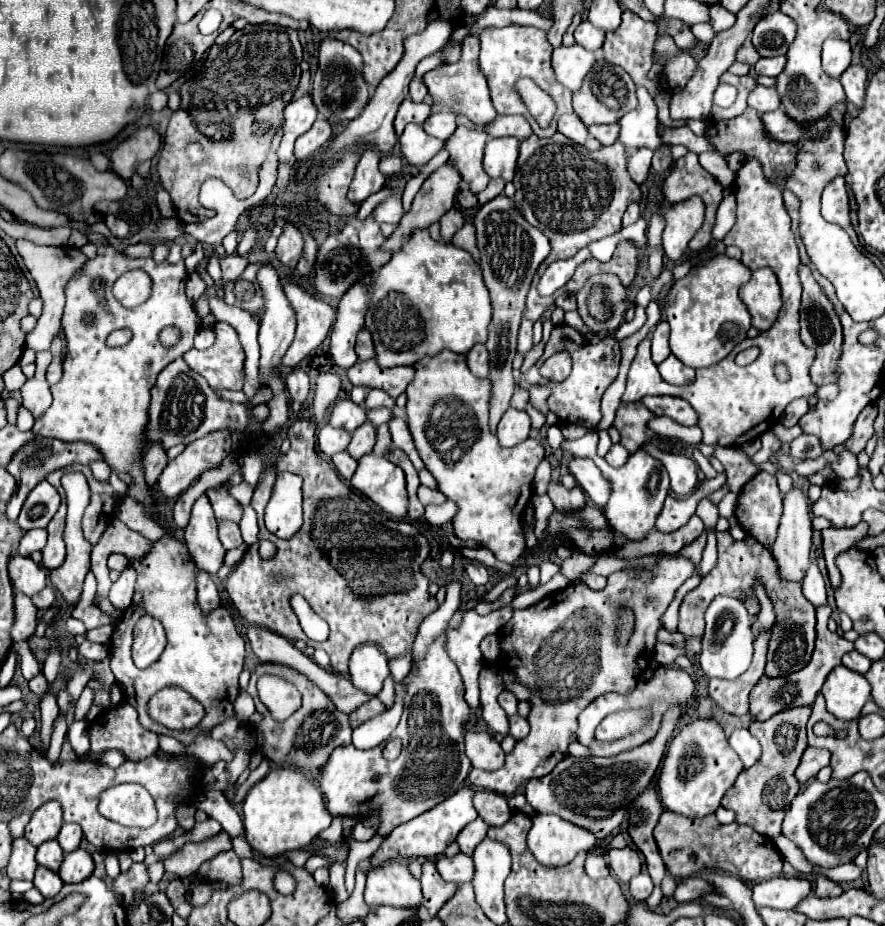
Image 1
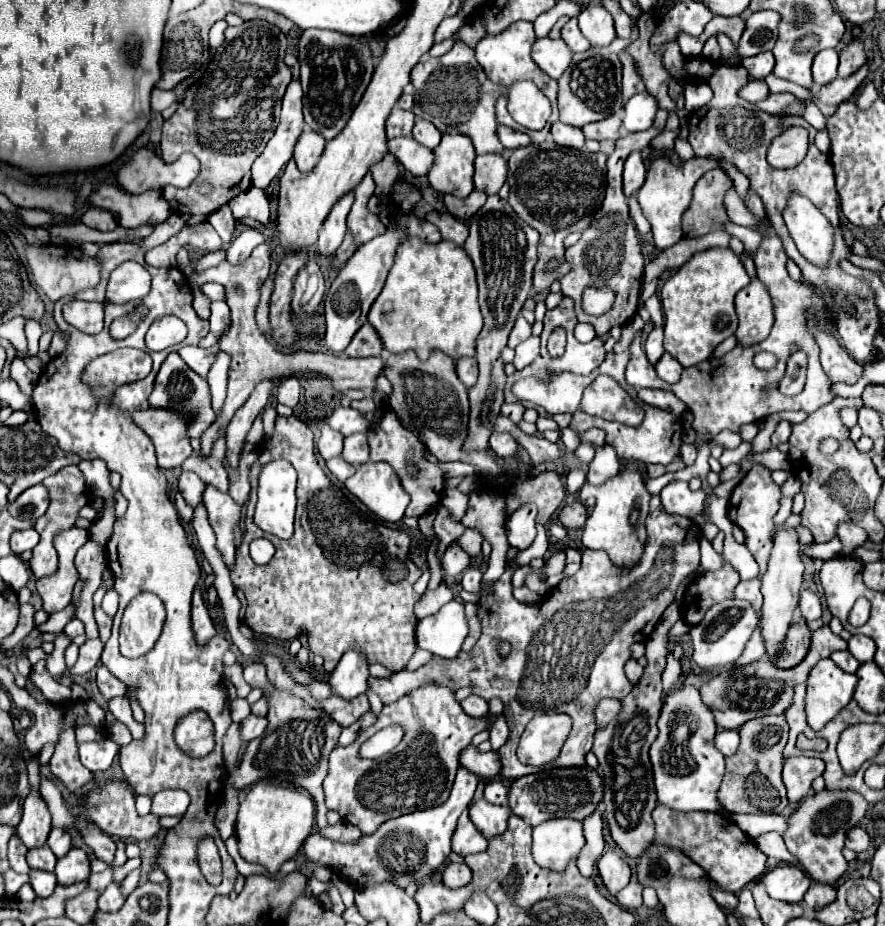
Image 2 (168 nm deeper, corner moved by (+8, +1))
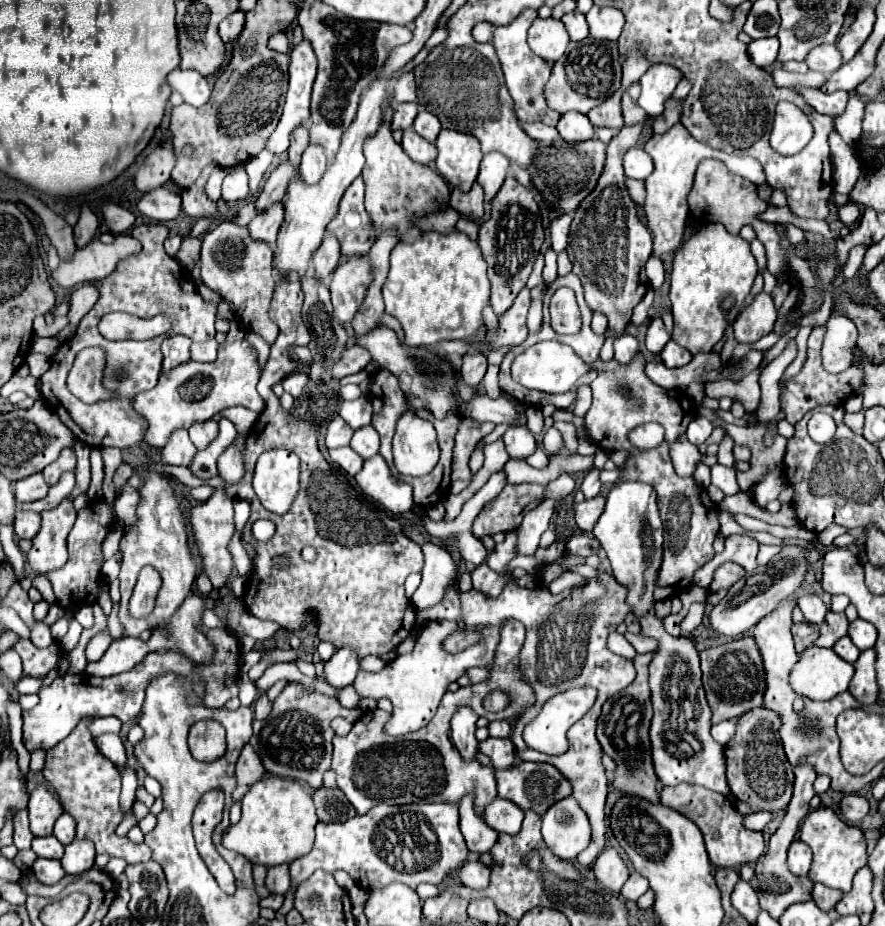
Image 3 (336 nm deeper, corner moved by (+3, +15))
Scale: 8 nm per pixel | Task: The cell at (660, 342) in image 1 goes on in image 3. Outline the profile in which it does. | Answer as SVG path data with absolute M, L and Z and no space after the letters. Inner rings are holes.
M652 319L652 323L648 325L648 333L646 333L646 349L650 353L660 353L668 341L670 341L670 335L662 319Z

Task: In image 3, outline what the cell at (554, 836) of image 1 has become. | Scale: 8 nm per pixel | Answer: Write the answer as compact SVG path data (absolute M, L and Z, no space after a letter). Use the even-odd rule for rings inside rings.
M574 797L554 803L542 815L542 837L546 847L560 859L576 859L590 843L590 823Z

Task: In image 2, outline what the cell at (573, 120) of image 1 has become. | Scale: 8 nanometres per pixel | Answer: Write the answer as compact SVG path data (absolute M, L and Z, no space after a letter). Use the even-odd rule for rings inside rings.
M553 123L551 127L551 135L553 135L553 141L557 145L563 145L563 147L573 147L573 149L581 149L583 143L585 143L585 137L583 137L583 131L579 127L573 127L573 125L565 125L565 123Z

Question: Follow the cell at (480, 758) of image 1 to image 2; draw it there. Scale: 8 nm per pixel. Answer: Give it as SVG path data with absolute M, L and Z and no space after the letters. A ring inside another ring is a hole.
M473 745L465 747L465 751L461 751L459 757L463 767L469 767L469 771L473 771L479 777L497 777L497 773L501 773L501 761L499 761L499 753L497 751L487 751L487 753L479 753Z

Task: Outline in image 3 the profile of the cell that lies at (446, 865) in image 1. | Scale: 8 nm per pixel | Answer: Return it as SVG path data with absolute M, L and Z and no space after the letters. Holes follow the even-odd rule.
M468 859L466 865L458 869L458 879L472 889L484 889L490 879L490 869L476 859Z

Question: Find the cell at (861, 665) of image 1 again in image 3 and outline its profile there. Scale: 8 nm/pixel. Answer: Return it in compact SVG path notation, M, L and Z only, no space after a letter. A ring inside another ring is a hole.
M842 637L840 641L836 641L834 651L836 651L844 661L848 661L848 663L856 663L856 659L858 659L858 655L860 655L860 649L852 643L850 637Z

